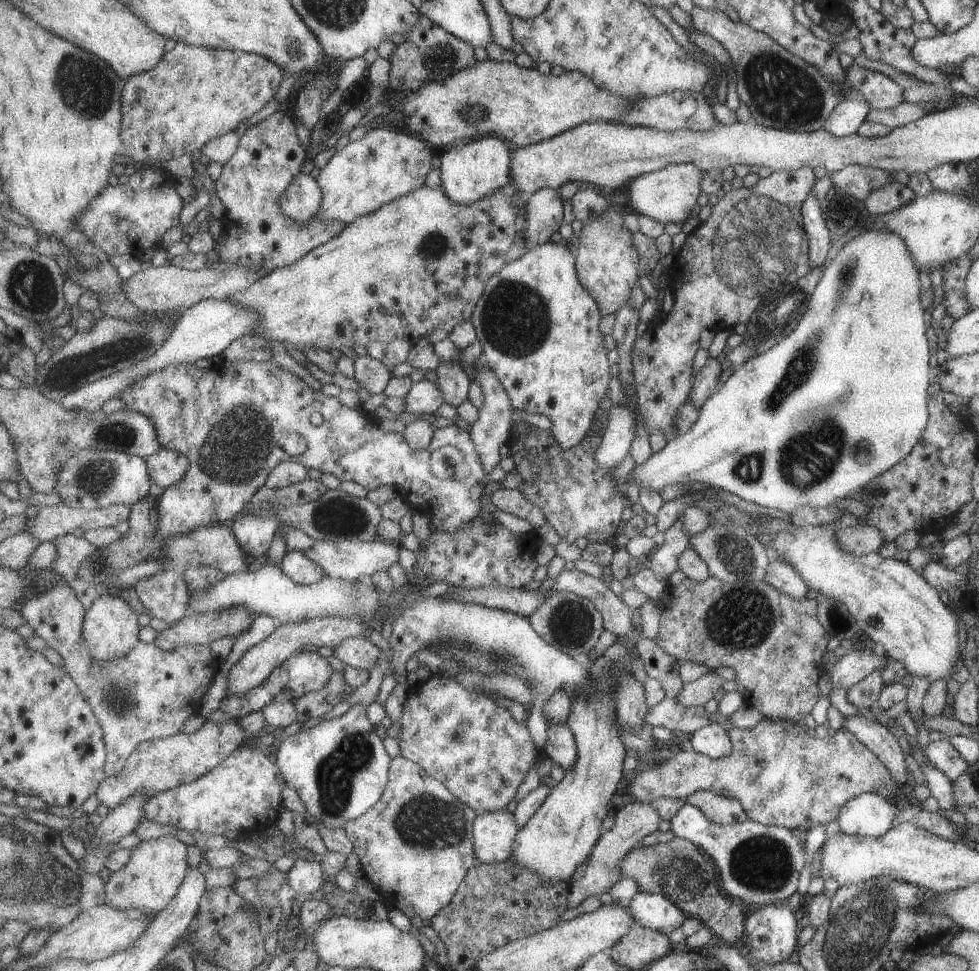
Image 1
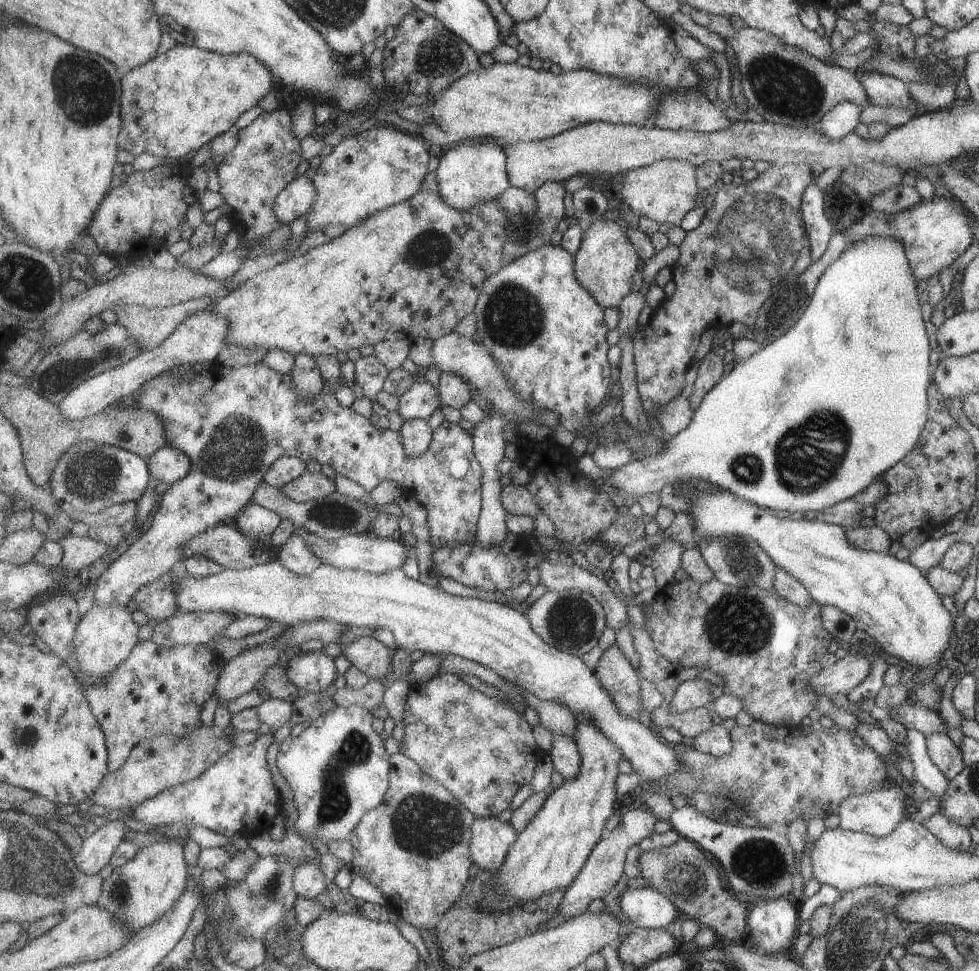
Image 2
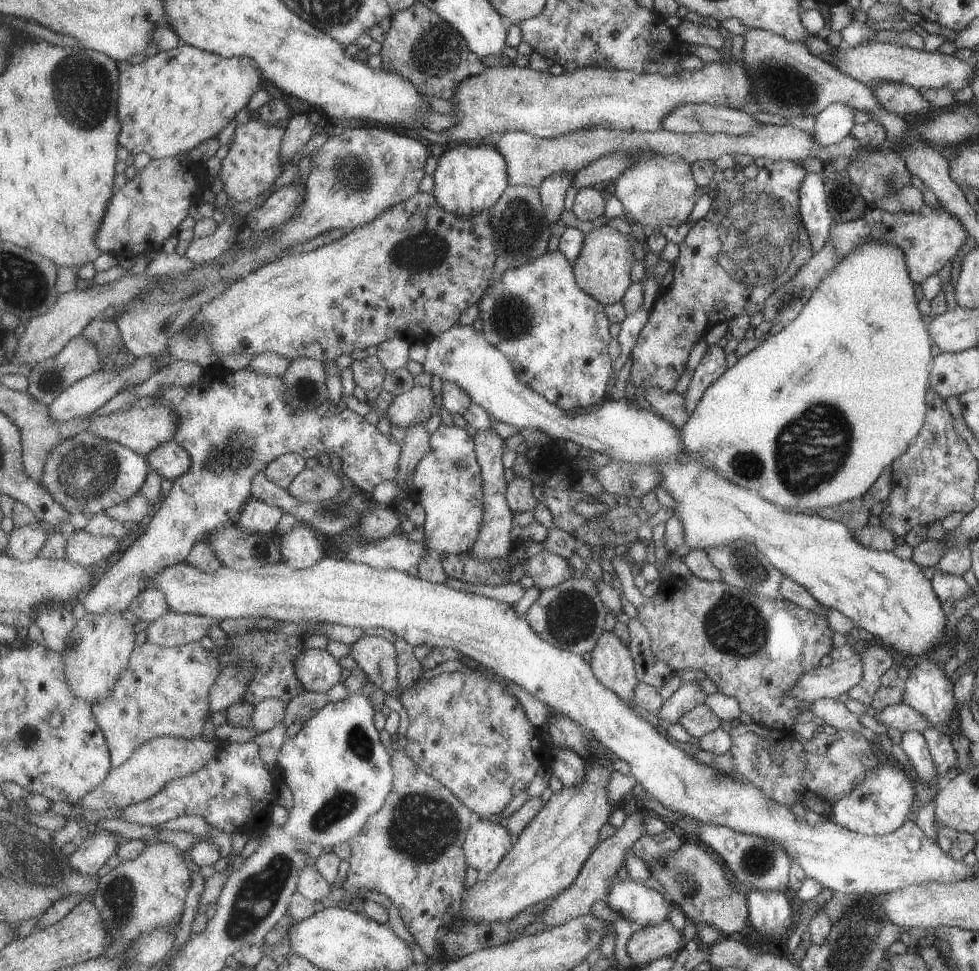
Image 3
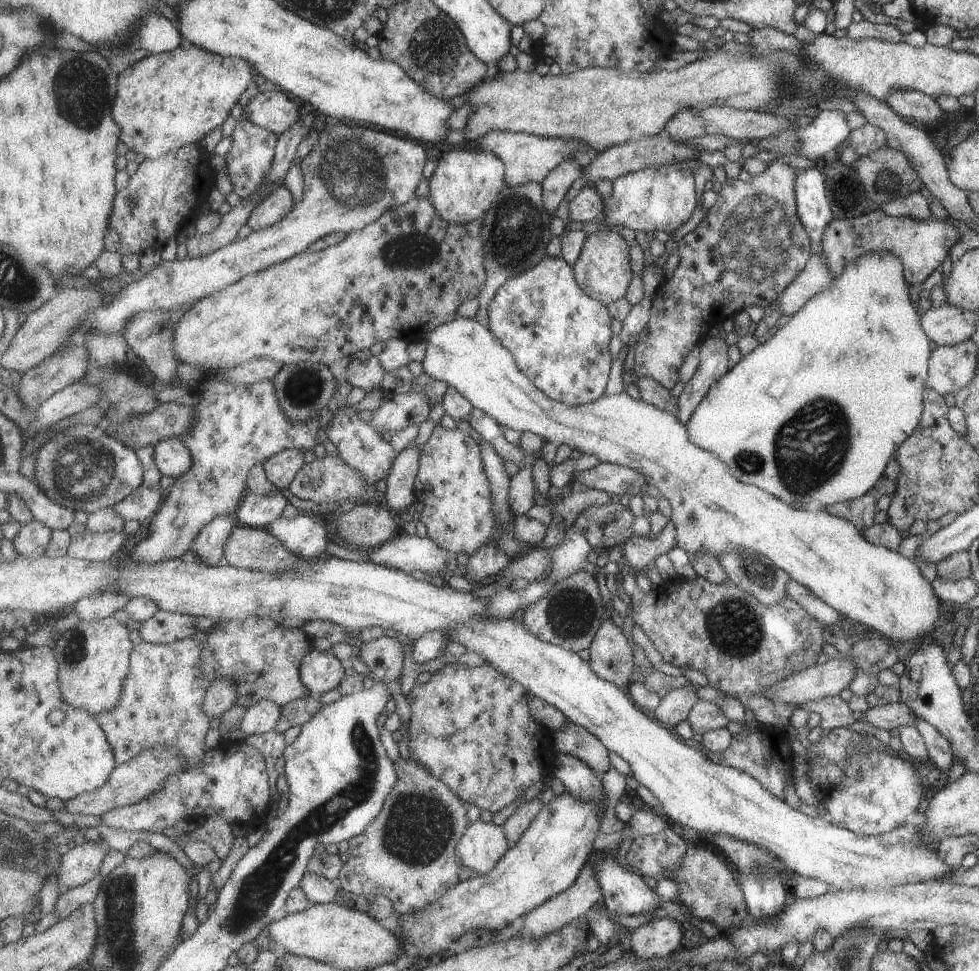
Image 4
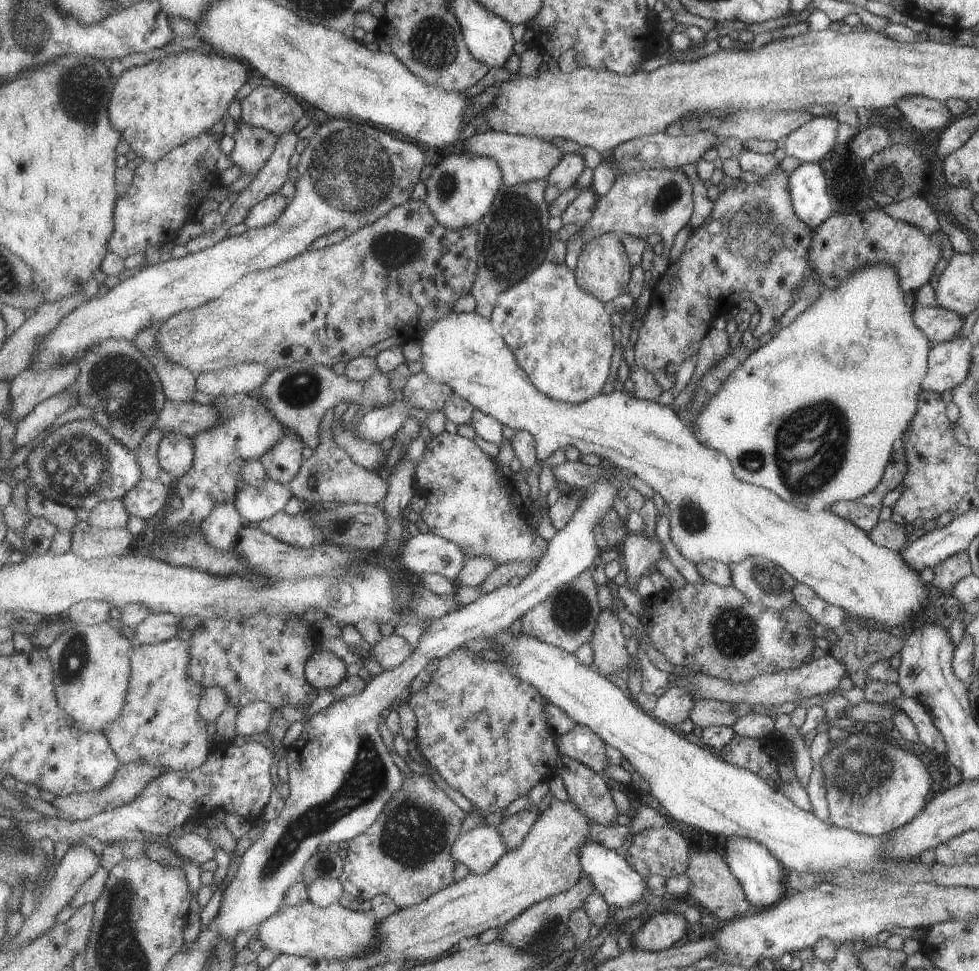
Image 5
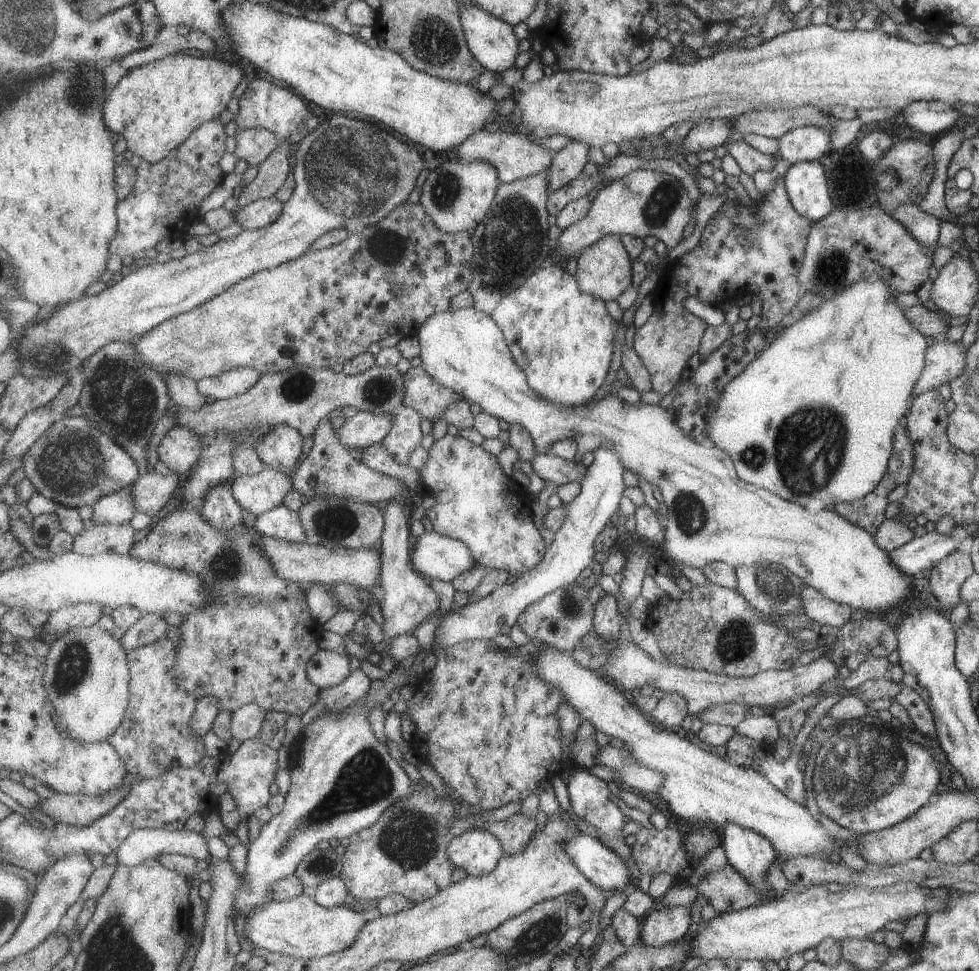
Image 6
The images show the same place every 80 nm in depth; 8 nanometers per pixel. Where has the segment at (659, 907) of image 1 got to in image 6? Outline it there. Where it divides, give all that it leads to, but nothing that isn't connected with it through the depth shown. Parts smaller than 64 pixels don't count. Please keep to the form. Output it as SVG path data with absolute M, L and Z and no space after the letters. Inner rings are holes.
M579 832L575 837L570 837L565 843L566 851L573 857L576 865L581 869L587 878L602 888L605 892L624 892L628 893L634 889L629 886L630 875L629 866L626 862L613 850L607 846L601 838L586 835Z

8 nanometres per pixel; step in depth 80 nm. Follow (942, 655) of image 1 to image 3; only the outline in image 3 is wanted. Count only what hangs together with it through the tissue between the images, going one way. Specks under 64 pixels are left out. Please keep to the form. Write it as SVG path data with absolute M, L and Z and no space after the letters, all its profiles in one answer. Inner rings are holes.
M457 324L453 326L453 328L446 330L444 333L436 335L429 342L427 362L423 365L423 372L438 376L443 382L451 381L457 383L459 386L461 386L461 388L463 388L463 390L466 390L471 395L473 403L480 404L496 420L505 422L507 424L512 424L519 431L523 430L524 428L532 428L544 432L547 436L549 436L553 446L558 445L559 440L572 440L581 447L588 448L593 452L608 454L613 461L633 464L649 463L650 465L657 466L661 475L659 484L660 487L663 488L663 490L665 490L665 492L667 492L667 494L669 494L673 500L675 500L676 506L674 508L674 512L682 522L684 543L687 548L705 550L706 548L723 546L724 544L733 542L734 540L742 540L743 542L747 542L747 544L753 544L757 551L765 555L765 558L771 563L771 566L774 566L779 572L781 572L783 577L789 577L791 580L797 581L800 585L803 585L810 592L810 595L823 608L825 608L825 610L838 610L841 614L843 614L843 616L846 616L849 618L849 620L852 620L856 627L861 627L863 630L867 630L867 632L872 634L872 636L875 638L875 642L885 645L887 649L894 652L899 652L903 656L909 654L909 656L918 657L919 654L931 651L931 648L933 648L935 644L940 643L939 640L943 638L945 614L943 614L943 610L941 610L941 606L939 606L939 600L937 600L935 591L931 590L932 584L929 584L929 580L927 580L923 574L921 574L922 568L919 568L919 566L913 564L913 561L903 560L902 558L895 556L892 551L878 551L863 546L863 544L858 543L855 540L853 531L849 530L848 527L846 527L844 524L841 524L840 522L832 521L831 519L824 519L817 515L809 516L809 514L805 513L796 514L795 512L789 512L783 508L775 506L769 501L766 501L763 497L759 496L753 491L748 491L745 488L738 487L736 484L733 484L731 481L727 480L719 471L714 471L712 466L707 467L699 456L685 451L683 438L681 438L679 428L673 426L672 423L670 423L667 419L661 418L659 415L655 414L655 412L646 412L645 410L635 406L635 404L629 403L628 399L625 397L619 398L619 400L616 402L608 399L603 406L597 408L593 413L573 416L570 411L564 411L556 404L549 402L544 396L541 396L537 391L534 391L527 383L524 383L516 373L516 370L512 365L512 360L502 350L499 350L493 343L490 343L489 339L484 334L485 332L483 332L483 330L481 334L479 334L479 332L475 332L475 328L473 328L473 326L463 326L461 324Z

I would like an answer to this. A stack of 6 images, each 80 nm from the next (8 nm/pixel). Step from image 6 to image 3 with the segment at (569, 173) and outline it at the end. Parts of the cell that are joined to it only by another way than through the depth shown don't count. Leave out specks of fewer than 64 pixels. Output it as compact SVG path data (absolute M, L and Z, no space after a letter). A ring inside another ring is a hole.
M565 171L552 174L539 188L550 225L555 224L565 212L565 196L573 186L574 176Z

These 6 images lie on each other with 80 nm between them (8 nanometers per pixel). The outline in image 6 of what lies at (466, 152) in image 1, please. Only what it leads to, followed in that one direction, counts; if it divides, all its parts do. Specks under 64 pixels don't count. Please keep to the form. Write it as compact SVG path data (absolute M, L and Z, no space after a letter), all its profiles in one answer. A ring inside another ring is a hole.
M451 160L441 164L435 172L429 172L429 180L425 182L421 202L442 231L453 234L463 231L473 233L492 208L500 184L500 176L493 163Z

